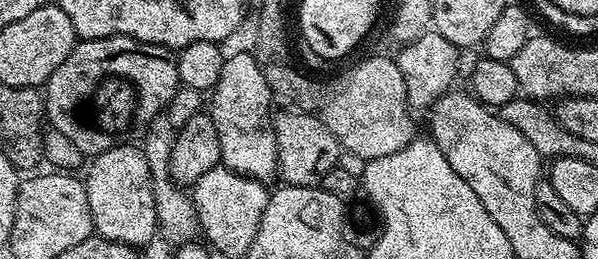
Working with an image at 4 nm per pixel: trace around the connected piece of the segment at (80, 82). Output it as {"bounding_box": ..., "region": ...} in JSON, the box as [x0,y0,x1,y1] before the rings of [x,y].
{"bounding_box":[45,37,180,155],"region":[[[102,37],[101,39],[93,39],[92,41],[80,40],[76,44],[75,50],[69,55],[69,59],[65,59],[65,63],[61,63],[61,67],[57,67],[57,71],[53,71],[53,75],[46,83],[45,117],[49,122],[50,128],[61,131],[61,135],[67,136],[69,143],[73,143],[73,147],[80,149],[84,155],[96,155],[107,152],[110,148],[117,148],[119,145],[131,143],[136,139],[142,138],[147,128],[151,125],[151,120],[164,112],[163,108],[174,99],[175,92],[180,92],[180,89],[175,57],[172,50],[166,49],[163,45],[145,43],[132,37]]]}

